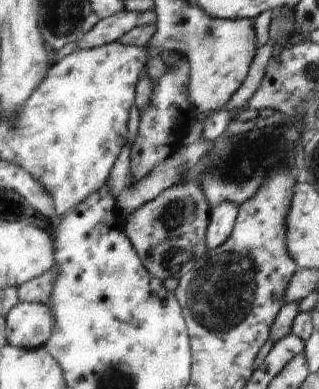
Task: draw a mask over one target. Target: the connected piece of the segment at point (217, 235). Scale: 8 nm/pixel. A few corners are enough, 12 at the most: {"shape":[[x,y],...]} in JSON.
{"shape":[[230,201],[214,207],[209,235],[210,249],[230,237],[240,207]]}

